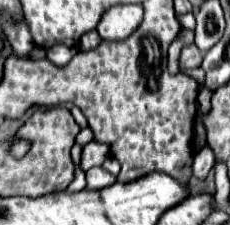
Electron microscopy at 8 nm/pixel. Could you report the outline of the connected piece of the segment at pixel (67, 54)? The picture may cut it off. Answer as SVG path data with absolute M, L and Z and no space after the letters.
M53 46L47 50L47 58L53 62L53 64L65 64L69 62L69 58L75 54L73 48L67 48L67 46Z

